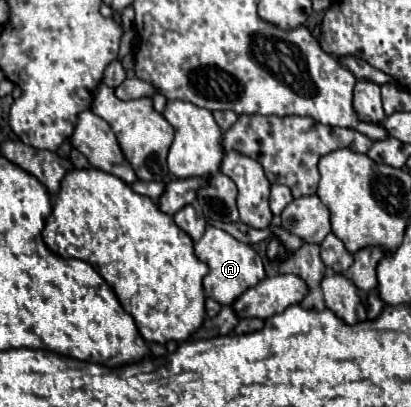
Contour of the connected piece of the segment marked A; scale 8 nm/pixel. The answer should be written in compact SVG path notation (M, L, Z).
M208 226L204 236L194 244L194 252L210 268L210 272L204 276L204 292L208 298L220 304L232 304L244 290L256 286L258 282L266 278L264 262L258 256L258 252L252 246L238 242L234 236L230 236L222 228Z

